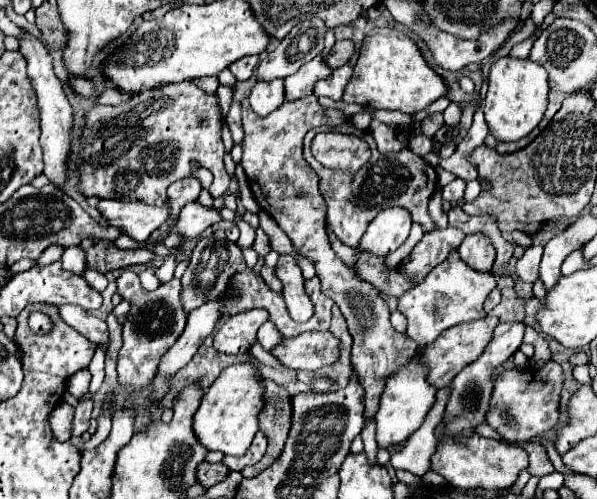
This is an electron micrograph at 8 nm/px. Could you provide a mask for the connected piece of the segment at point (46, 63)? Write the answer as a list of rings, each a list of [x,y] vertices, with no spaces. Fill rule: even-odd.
[[[29,32],[19,40],[21,42],[21,54],[27,60],[27,72],[31,78],[31,84],[39,98],[39,110],[41,110],[41,146],[43,146],[43,162],[45,170],[43,174],[55,184],[63,184],[67,178],[67,156],[71,150],[71,126],[73,126],[73,110],[63,94],[61,80],[53,74],[53,60],[45,46],[33,38]]]

